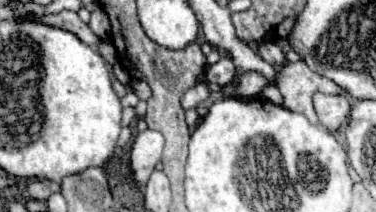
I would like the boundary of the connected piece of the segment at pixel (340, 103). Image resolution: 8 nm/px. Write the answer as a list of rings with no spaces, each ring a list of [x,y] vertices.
[[[316,92],[314,94],[314,108],[316,108],[320,124],[324,124],[328,130],[338,130],[340,124],[350,114],[350,104],[344,94],[328,96],[328,94]]]

